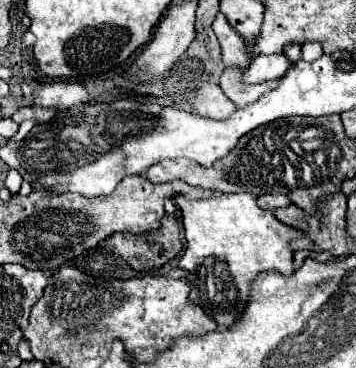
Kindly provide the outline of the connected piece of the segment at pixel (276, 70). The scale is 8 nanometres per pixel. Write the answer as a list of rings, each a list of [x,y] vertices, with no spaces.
[[[273,54],[273,56],[257,56],[249,68],[245,70],[241,82],[249,82],[249,84],[257,84],[257,82],[265,82],[265,80],[277,80],[279,76],[283,76],[289,66],[293,62],[287,60],[285,54]]]

